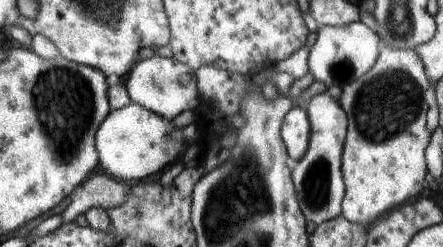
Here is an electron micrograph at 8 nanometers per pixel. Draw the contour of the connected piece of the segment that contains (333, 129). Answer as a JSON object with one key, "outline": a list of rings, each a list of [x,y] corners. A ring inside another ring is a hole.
{"outline":[[[327,91],[308,100],[307,112],[312,126],[312,140],[304,159],[292,164],[292,173],[299,204],[307,222],[319,225],[343,216],[343,201],[347,194],[343,176],[343,155],[349,122],[339,100]]]}

